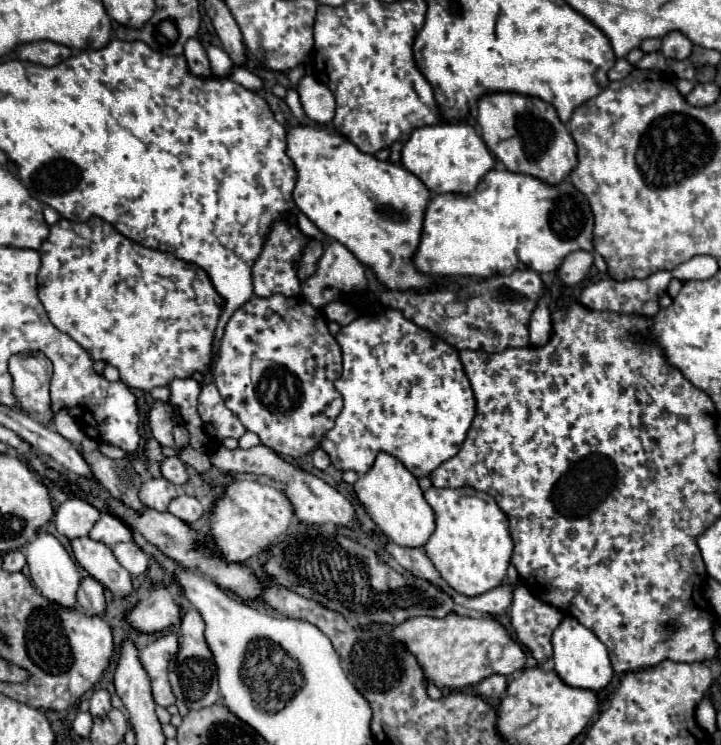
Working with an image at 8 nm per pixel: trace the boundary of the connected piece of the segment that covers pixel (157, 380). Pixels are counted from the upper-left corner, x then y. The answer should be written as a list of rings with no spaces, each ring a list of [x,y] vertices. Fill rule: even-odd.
[[[61,218],[57,224],[51,226],[47,240],[39,248],[39,256],[41,256],[41,268],[39,268],[39,274],[37,274],[39,300],[41,300],[43,308],[45,308],[51,324],[57,330],[65,332],[67,336],[71,336],[83,350],[87,350],[87,354],[91,356],[93,362],[103,360],[105,364],[115,366],[119,370],[119,376],[121,376],[123,384],[127,384],[129,388],[137,388],[137,390],[149,392],[155,386],[169,386],[169,382],[173,378],[189,378],[193,372],[205,374],[209,370],[209,362],[211,362],[211,354],[213,354],[213,338],[215,338],[217,320],[219,320],[221,310],[223,310],[223,300],[215,292],[209,276],[199,266],[183,262],[183,260],[175,258],[173,254],[139,246],[137,242],[131,242],[129,238],[123,238],[123,234],[119,234],[109,222],[103,222],[101,218],[89,218],[87,222],[79,222],[79,224]]]

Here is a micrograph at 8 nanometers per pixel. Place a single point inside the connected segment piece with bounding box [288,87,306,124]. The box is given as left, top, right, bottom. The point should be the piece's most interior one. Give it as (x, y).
(294, 104)

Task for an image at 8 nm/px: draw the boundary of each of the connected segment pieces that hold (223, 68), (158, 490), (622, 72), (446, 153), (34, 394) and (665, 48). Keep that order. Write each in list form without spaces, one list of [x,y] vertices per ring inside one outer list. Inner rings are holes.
[[[207,46],[207,56],[209,56],[209,60],[211,60],[211,76],[215,76],[215,78],[225,78],[225,76],[231,74],[233,62],[231,62],[231,58],[229,58],[221,48]]]
[[[149,478],[143,482],[139,490],[139,498],[147,508],[153,508],[157,512],[167,512],[169,502],[179,494],[177,486],[171,484],[165,478]]]
[[[621,58],[621,60],[617,60],[615,62],[615,66],[609,70],[609,80],[621,80],[621,78],[625,78],[629,72],[631,72],[631,64],[625,60],[625,58]]]
[[[435,124],[415,128],[401,148],[401,166],[415,174],[433,194],[469,194],[477,188],[479,180],[493,168],[493,164],[495,158],[491,158],[485,142],[469,124]]]
[[[17,354],[9,358],[9,374],[13,378],[13,394],[19,410],[37,418],[41,424],[51,426],[51,360],[43,354]]]
[[[673,30],[667,36],[663,36],[661,52],[669,60],[685,60],[691,54],[691,48],[693,48],[691,40],[685,34],[679,34],[677,30]]]

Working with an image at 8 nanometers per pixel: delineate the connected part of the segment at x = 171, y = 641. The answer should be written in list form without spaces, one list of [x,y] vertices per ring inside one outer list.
[[[163,634],[153,644],[145,646],[139,652],[139,660],[151,678],[153,700],[163,708],[169,708],[171,704],[175,704],[175,696],[167,680],[167,666],[175,654],[177,654],[175,634]]]

